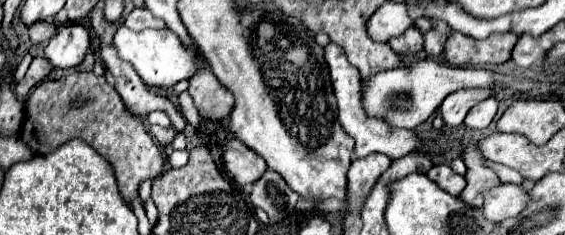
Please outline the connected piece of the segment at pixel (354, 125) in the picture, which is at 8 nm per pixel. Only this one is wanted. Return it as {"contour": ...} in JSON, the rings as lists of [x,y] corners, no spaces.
{"contour":[[[330,43],[326,45],[326,61],[330,67],[330,79],[334,85],[334,93],[338,99],[338,109],[340,109],[340,125],[344,127],[344,131],[348,135],[352,135],[356,139],[356,149],[354,149],[354,157],[366,157],[370,153],[384,153],[390,155],[392,159],[400,159],[402,155],[408,155],[410,151],[414,151],[416,147],[420,149],[420,141],[416,143],[416,133],[414,131],[406,131],[406,129],[394,129],[390,127],[386,121],[376,121],[376,117],[368,117],[362,111],[362,95],[360,95],[360,73],[354,65],[348,63],[346,53],[340,45]]]}

